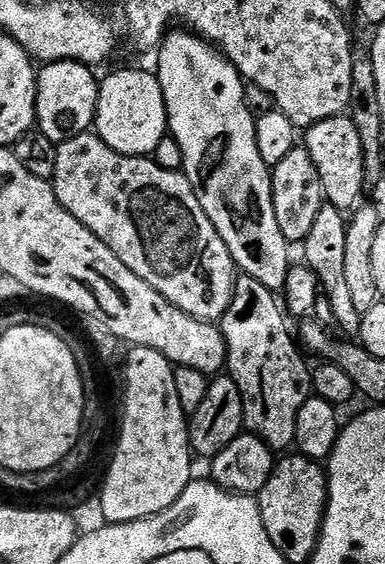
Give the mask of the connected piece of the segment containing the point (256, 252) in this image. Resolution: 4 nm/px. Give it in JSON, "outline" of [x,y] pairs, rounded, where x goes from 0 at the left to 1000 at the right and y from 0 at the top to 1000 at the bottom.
{"outline":[[[442,55],[418,73],[418,94],[408,99],[403,119],[408,142],[423,152],[423,174],[439,204],[436,239],[465,252],[475,266],[481,314],[517,351],[517,365],[527,365],[527,379],[548,387],[548,401],[569,408],[569,422],[590,429],[590,443],[600,443],[600,457],[618,477],[634,488],[662,493],[662,500],[683,500],[683,507],[706,518],[738,520],[756,473],[756,434],[735,422],[735,408],[725,408],[725,392],[714,388],[714,358],[704,351],[704,298],[683,287],[662,252],[668,216],[636,179],[639,144],[571,85],[499,55],[478,55]]]}

